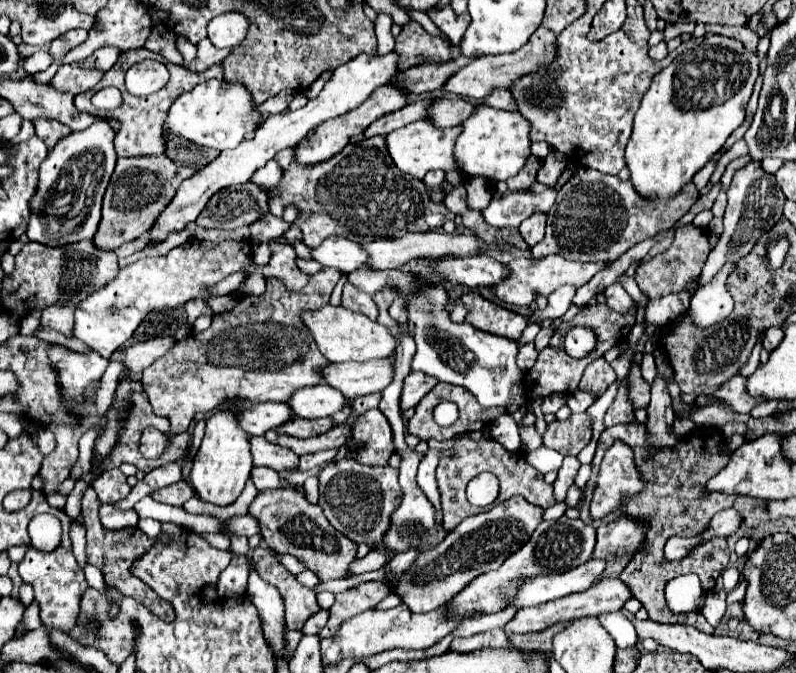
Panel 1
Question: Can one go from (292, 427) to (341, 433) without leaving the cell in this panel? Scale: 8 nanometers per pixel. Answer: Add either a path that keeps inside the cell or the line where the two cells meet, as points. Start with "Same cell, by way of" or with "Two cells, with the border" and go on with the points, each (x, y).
Two cells, with the border (277, 430), (277, 433), (303, 440), (322, 435), (334, 427)

